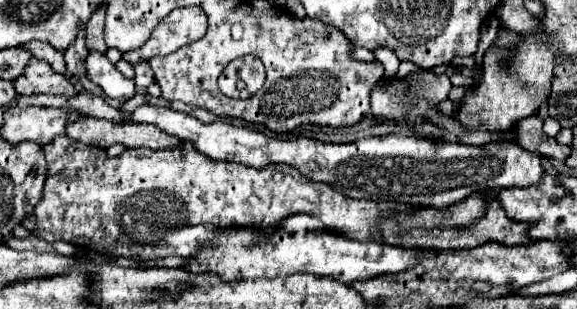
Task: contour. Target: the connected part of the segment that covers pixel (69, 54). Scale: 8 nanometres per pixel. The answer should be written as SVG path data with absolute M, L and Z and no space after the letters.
M85 23L79 25L75 41L73 41L73 43L67 47L67 51L65 51L65 63L67 63L67 67L73 67L73 69L71 69L73 75L81 75L81 77L85 77L83 57L87 57L87 45L85 45Z

